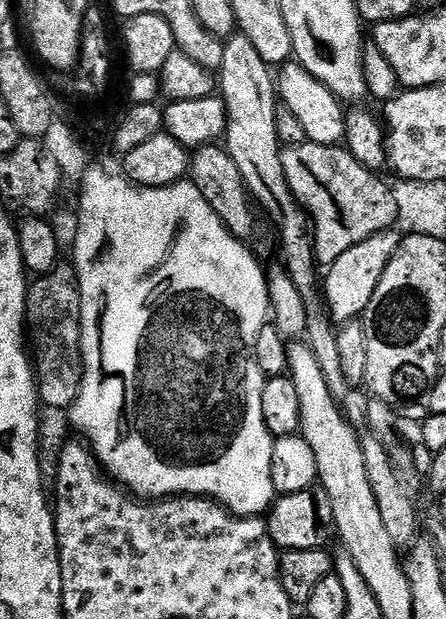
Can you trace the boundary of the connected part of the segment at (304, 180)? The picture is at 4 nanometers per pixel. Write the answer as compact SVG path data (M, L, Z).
M304 140L300 144L285 148L281 152L281 161L289 188L306 210L314 226L315 258L321 266L332 265L338 259L338 255L350 251L350 247L358 247L358 243L374 235L389 232L397 224L398 203L395 202L390 185L388 187L386 182L379 181L380 177L365 168L347 148L340 145L319 145Z

